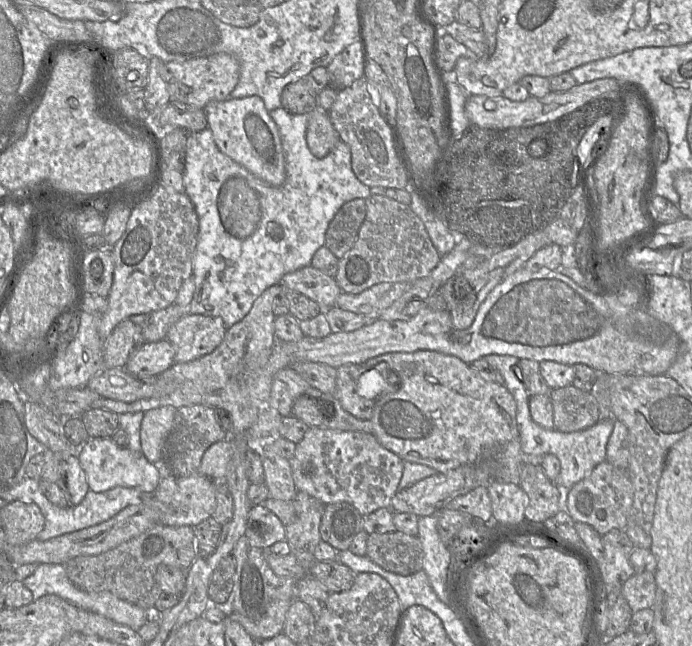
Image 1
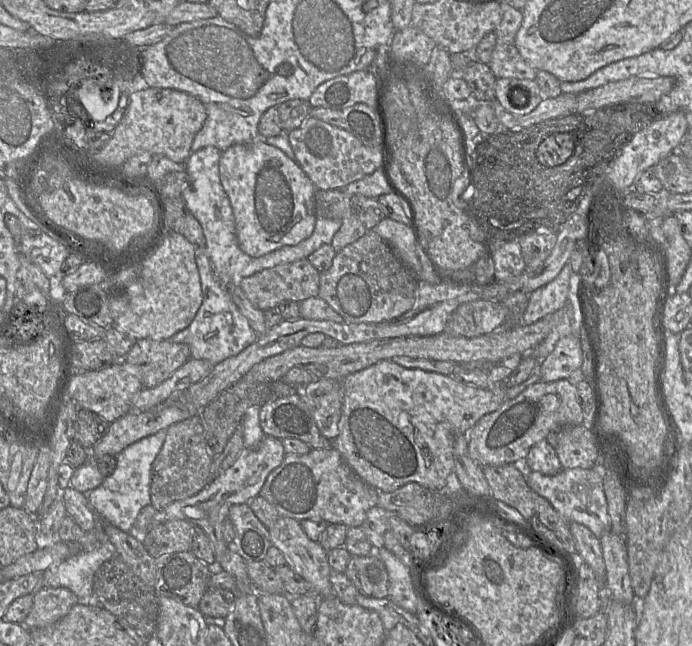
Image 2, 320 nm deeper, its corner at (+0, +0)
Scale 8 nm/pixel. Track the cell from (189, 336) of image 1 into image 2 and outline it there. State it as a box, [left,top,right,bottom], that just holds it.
[124,340,191,388]

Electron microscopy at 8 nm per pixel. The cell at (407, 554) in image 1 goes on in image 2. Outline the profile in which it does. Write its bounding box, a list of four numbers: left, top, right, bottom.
[344,552,388,599]

